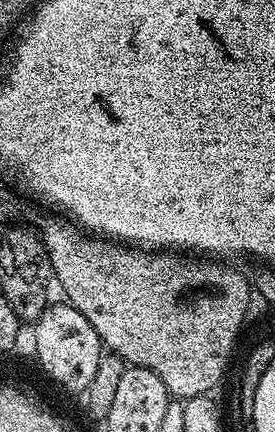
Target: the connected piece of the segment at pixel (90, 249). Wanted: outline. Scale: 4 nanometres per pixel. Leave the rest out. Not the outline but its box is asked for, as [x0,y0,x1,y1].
[37,215,249,398]

